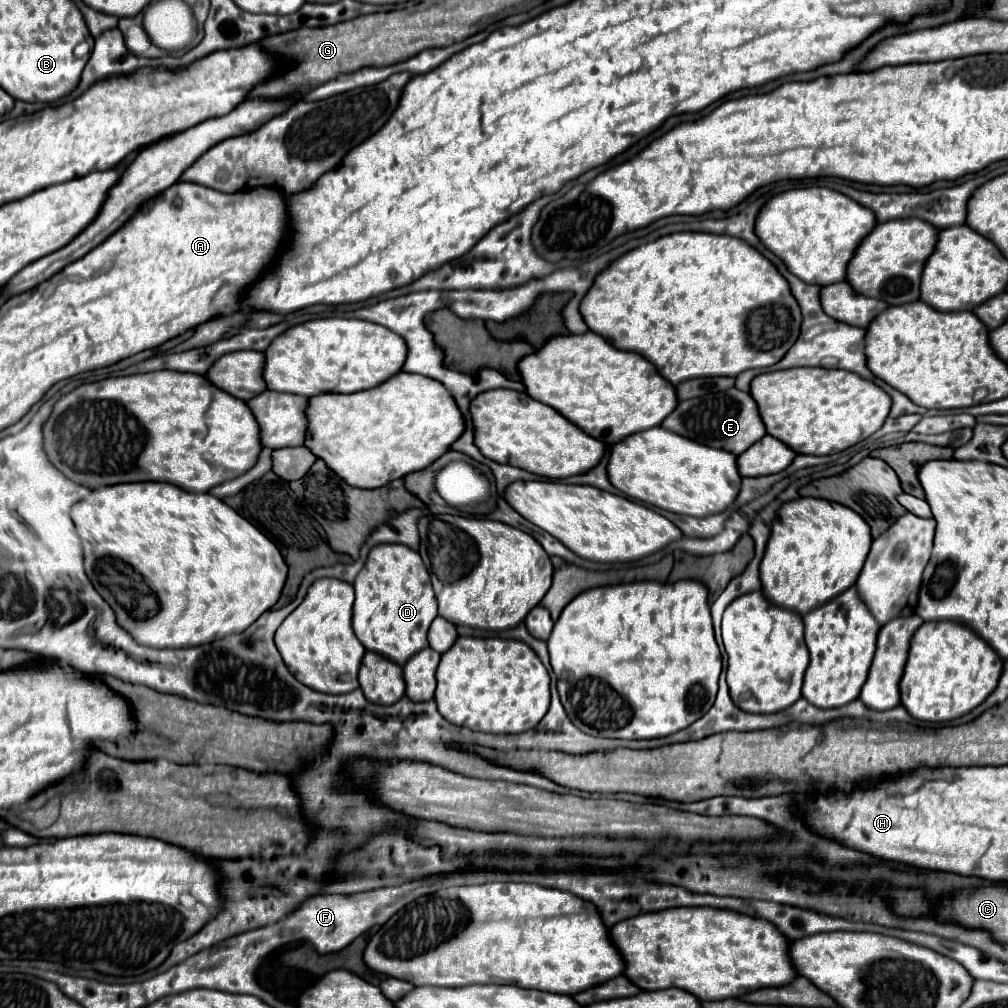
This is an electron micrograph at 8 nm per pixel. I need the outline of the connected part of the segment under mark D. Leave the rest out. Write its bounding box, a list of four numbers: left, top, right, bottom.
[353,544,437,666]

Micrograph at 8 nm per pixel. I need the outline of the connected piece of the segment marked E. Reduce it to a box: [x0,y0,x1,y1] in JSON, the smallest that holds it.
[661,388,765,456]

